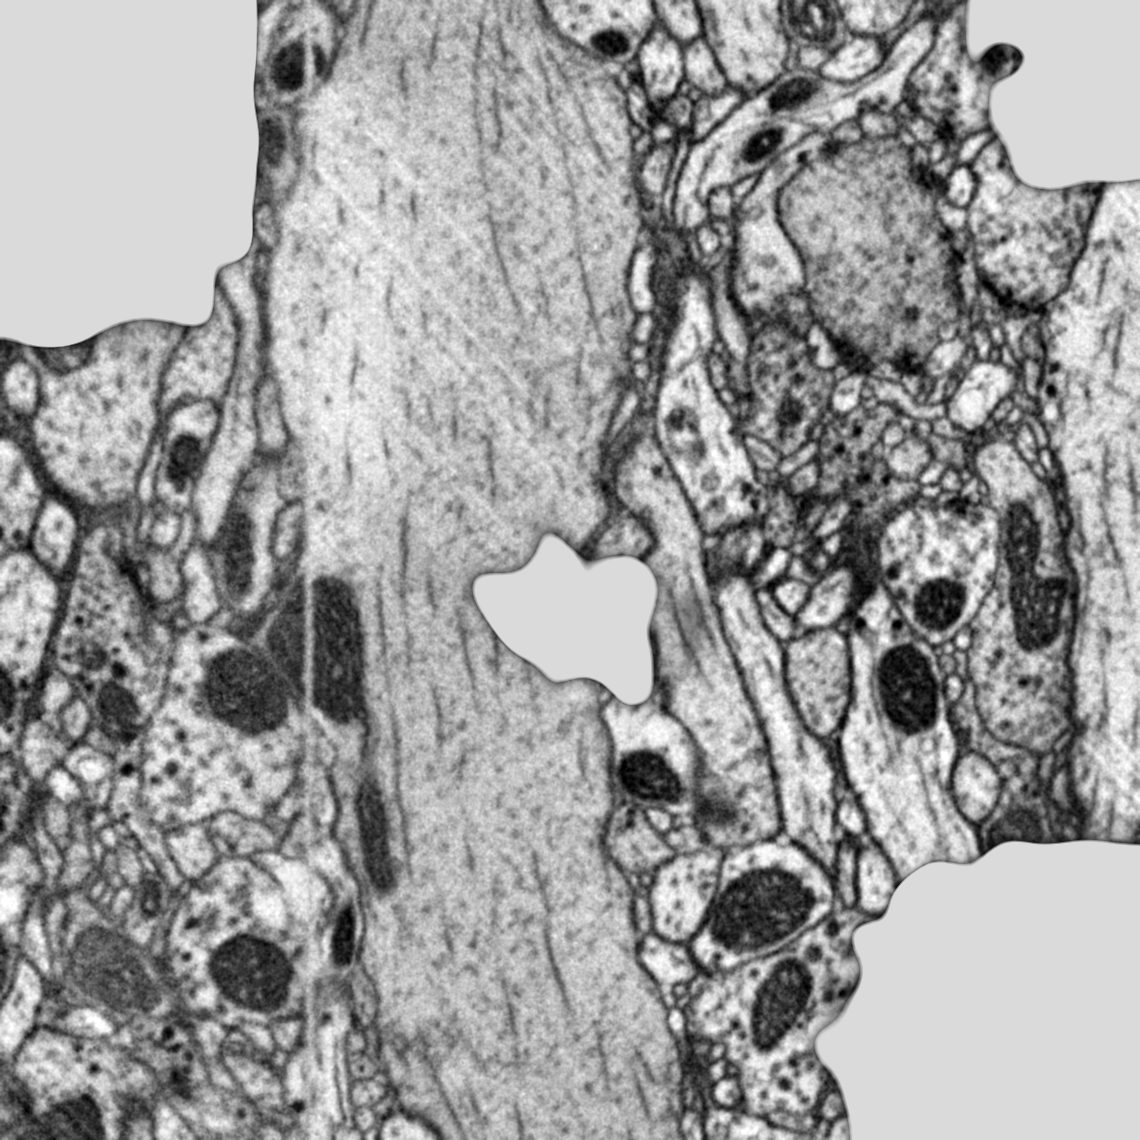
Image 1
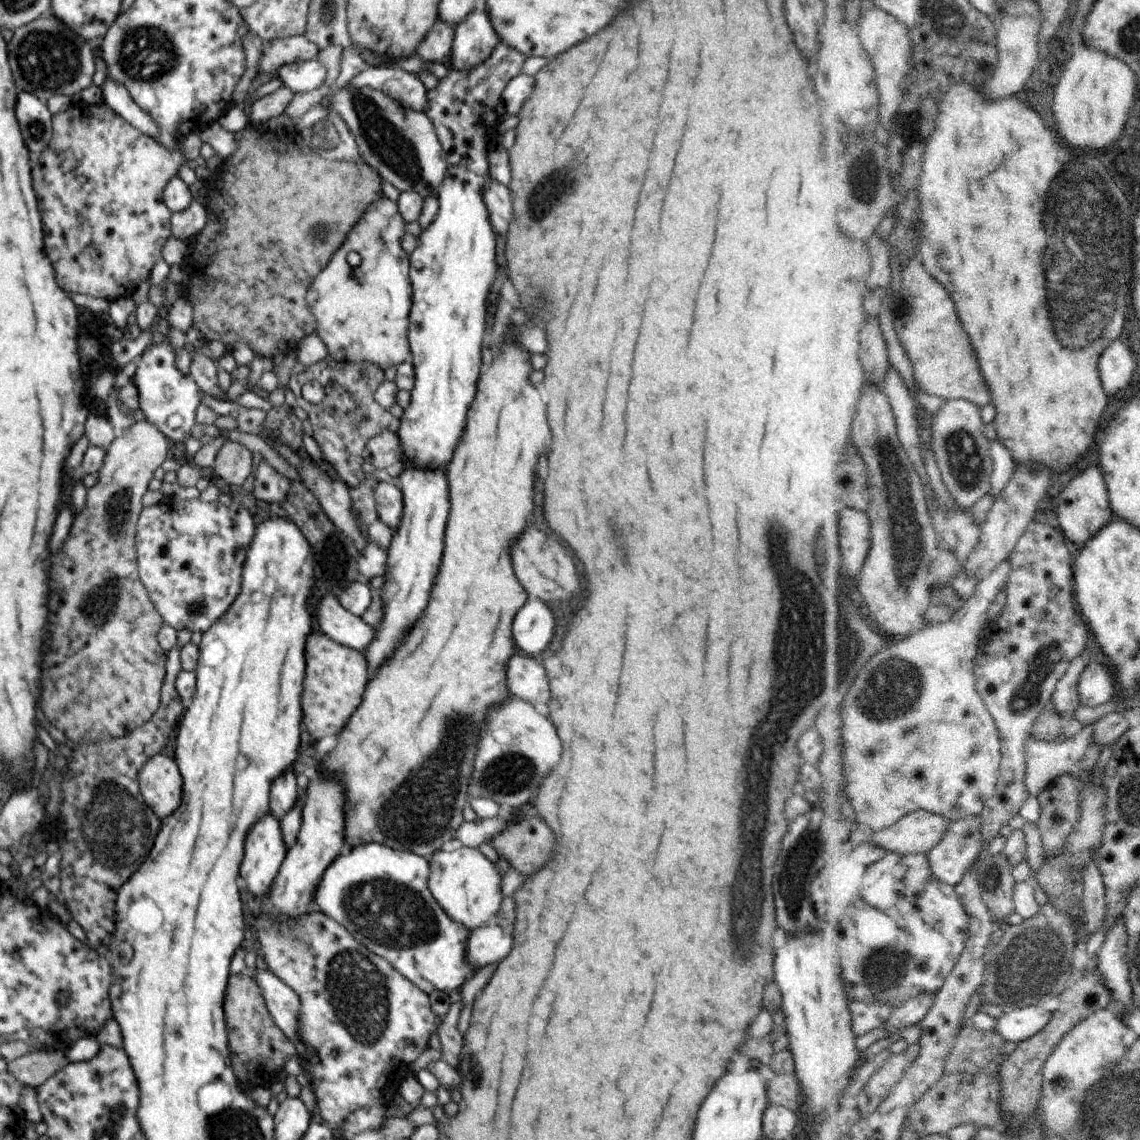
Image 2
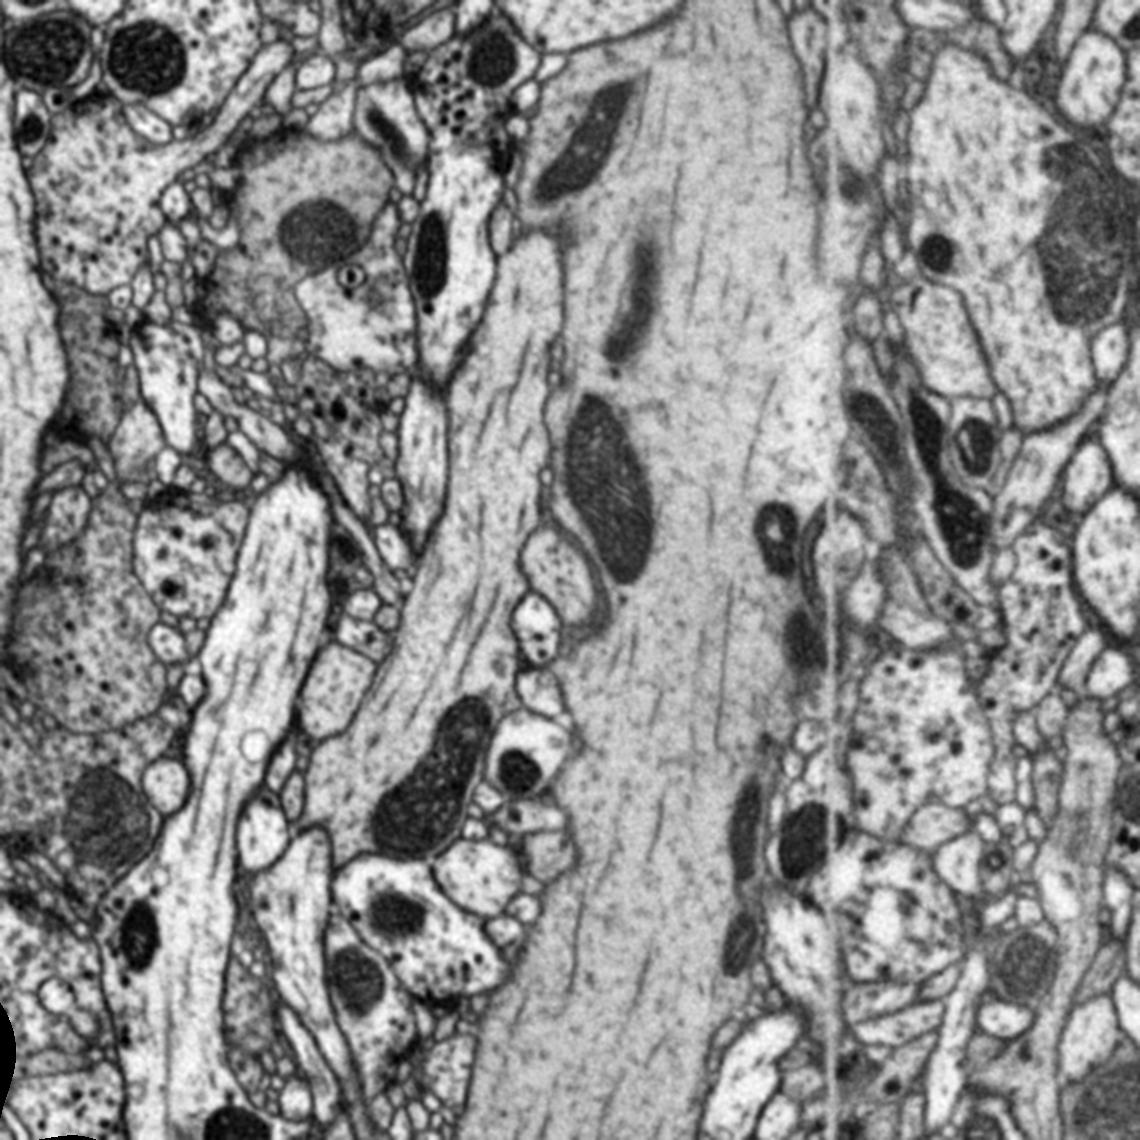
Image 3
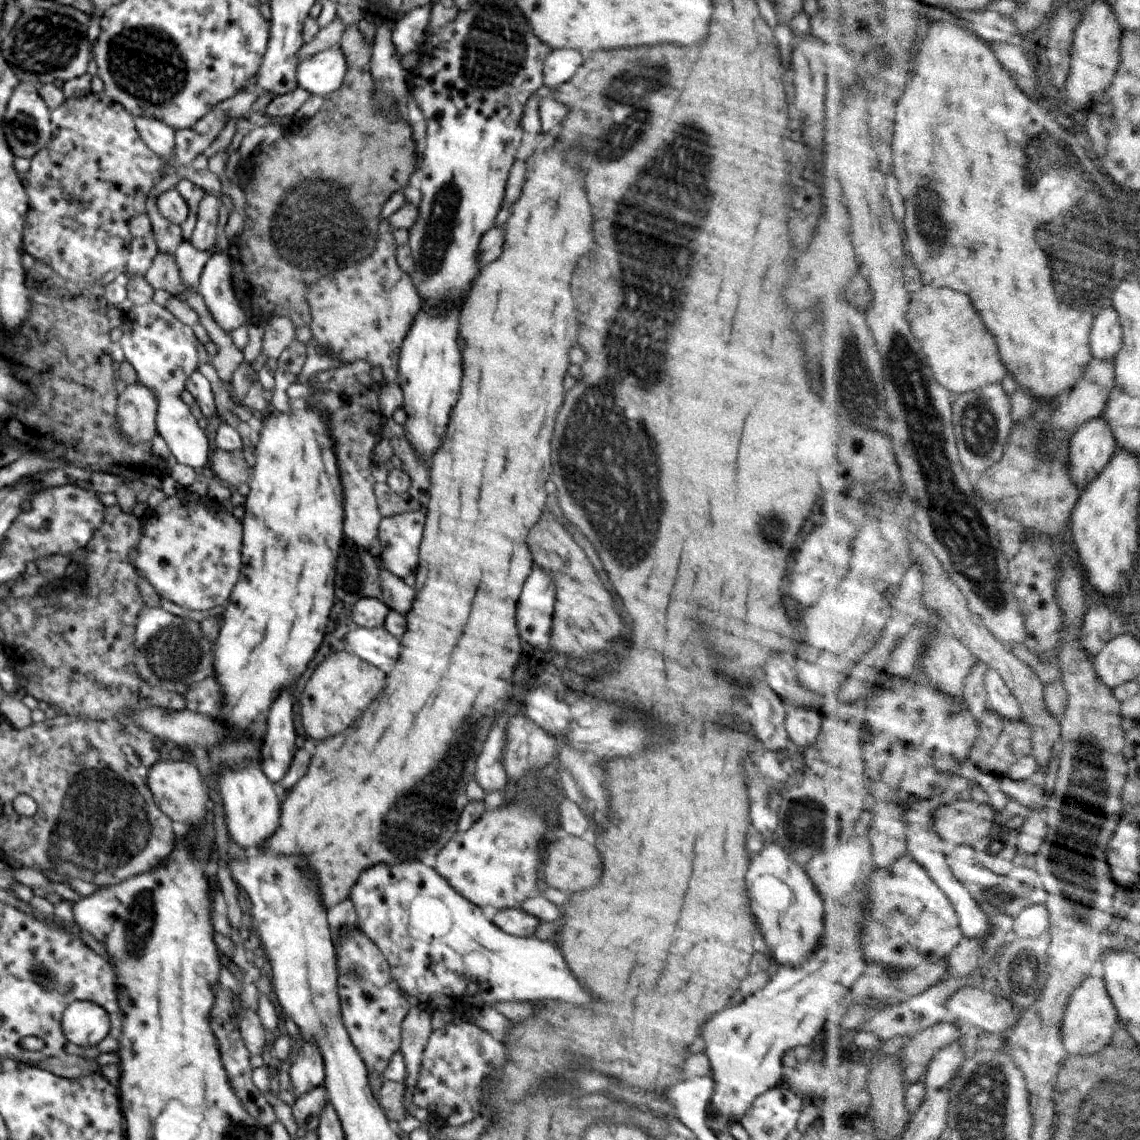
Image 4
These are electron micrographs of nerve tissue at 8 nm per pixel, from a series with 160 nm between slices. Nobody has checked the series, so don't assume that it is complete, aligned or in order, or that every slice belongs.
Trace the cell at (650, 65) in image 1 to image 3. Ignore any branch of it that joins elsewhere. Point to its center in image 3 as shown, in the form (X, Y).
(471, 11)

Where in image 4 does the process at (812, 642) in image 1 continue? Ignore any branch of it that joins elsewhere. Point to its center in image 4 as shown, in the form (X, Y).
(344, 685)

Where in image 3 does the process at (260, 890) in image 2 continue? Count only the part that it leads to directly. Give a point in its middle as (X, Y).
(262, 838)

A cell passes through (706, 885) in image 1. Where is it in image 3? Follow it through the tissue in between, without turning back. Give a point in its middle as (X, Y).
(479, 877)

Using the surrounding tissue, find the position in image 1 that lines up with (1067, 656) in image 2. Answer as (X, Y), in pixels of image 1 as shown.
(72, 656)

